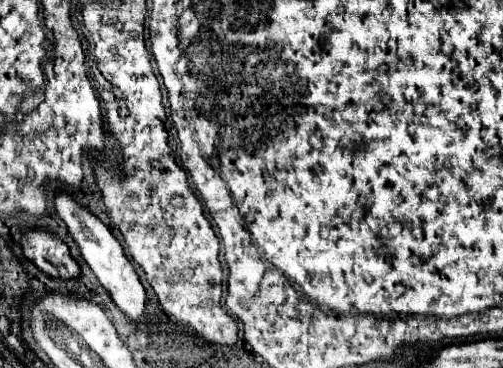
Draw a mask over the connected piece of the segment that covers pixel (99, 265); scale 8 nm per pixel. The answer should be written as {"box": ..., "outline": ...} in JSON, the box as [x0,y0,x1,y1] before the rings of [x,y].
{"box":[54,193,146,323],"outline":[[[58,193],[56,199],[54,199],[54,203],[56,203],[56,213],[68,225],[68,231],[70,231],[72,239],[78,243],[84,261],[90,265],[90,269],[98,277],[100,285],[110,293],[112,301],[118,305],[118,309],[132,323],[140,323],[142,315],[144,315],[144,309],[146,309],[146,289],[142,287],[142,283],[140,283],[140,279],[136,275],[134,265],[124,255],[122,245],[116,241],[116,237],[110,233],[110,229],[100,219],[96,219],[90,211],[86,211],[84,207],[80,207],[70,195]]]}

